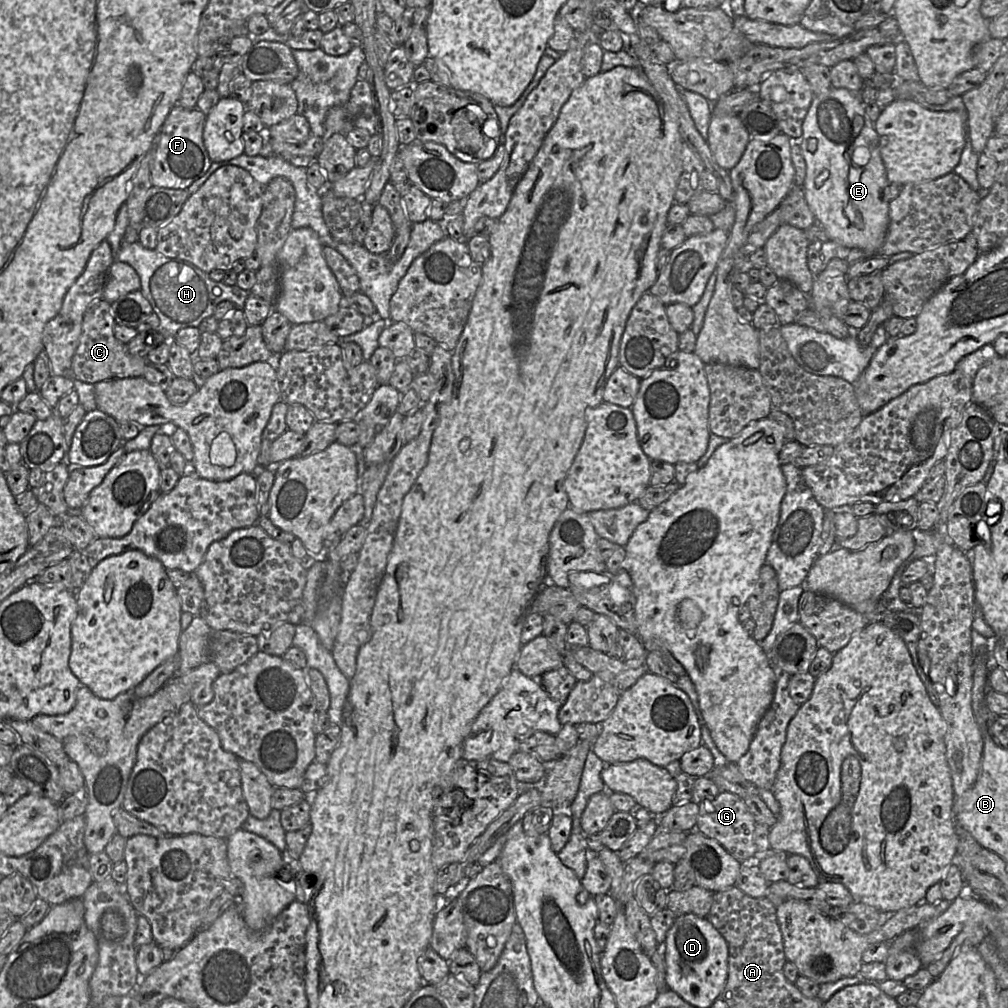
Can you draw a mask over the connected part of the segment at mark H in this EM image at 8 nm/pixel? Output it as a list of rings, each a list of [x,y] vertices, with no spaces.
[[[125,202],[119,208],[114,229],[106,240],[112,248],[115,260],[128,263],[138,273],[141,282],[140,291],[151,304],[153,312],[160,320],[159,327],[168,337],[174,338],[182,328],[198,327],[202,320],[214,314],[216,306],[222,301],[230,301],[236,309],[243,309],[250,293],[236,284],[229,286],[222,281],[214,281],[208,273],[193,263],[167,257],[157,249],[145,248],[139,241],[122,245],[122,238],[128,225],[128,206]]]

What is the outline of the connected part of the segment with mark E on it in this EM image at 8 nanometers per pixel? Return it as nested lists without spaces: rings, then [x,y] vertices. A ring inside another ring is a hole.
[[[831,87],[827,92],[814,96],[802,124],[802,136],[793,141],[799,142],[806,163],[803,184],[805,200],[829,240],[849,248],[877,252],[885,240],[889,225],[889,202],[884,195],[889,181],[880,154],[881,136],[865,113],[864,103],[858,94]]]

